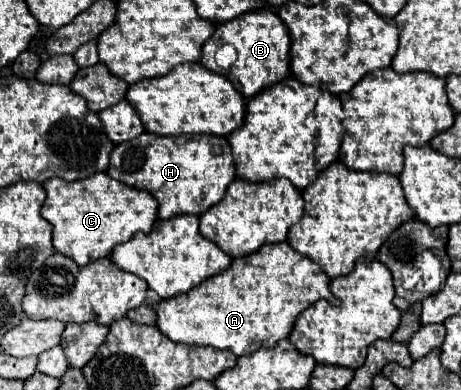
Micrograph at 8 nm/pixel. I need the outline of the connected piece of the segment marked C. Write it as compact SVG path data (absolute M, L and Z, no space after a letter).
M93 174L79 182L51 178L45 182L47 200L41 216L53 226L53 246L79 266L113 252L113 246L131 240L135 232L149 232L157 220L157 200L145 190L113 180L109 174Z

